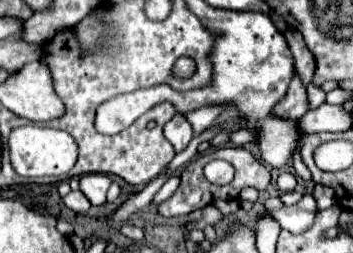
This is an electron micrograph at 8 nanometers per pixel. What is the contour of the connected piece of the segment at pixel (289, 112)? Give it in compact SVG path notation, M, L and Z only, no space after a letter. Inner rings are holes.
M295 71L295 75L293 75L293 81L289 83L289 91L287 91L287 97L275 107L275 113L277 115L281 115L281 117L289 117L289 119L299 119L299 117L303 117L305 113L309 111L309 101L307 101L307 89L305 89L305 85L303 85L303 81L301 81L301 77L297 75L297 71Z

